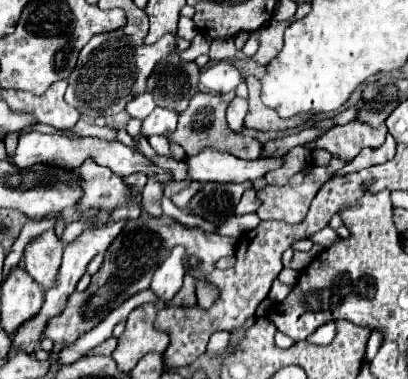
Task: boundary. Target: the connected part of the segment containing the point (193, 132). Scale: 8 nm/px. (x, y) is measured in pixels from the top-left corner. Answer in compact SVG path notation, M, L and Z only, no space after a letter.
M196 94L190 100L190 106L186 112L180 114L180 124L174 132L166 134L166 138L172 138L174 142L178 142L188 156L196 156L200 154L204 148L216 148L220 152L228 152L234 154L238 158L244 160L256 160L260 156L260 144L254 138L248 136L236 136L234 132L230 132L230 128L226 128L226 112L228 108L228 100L224 96L212 96L212 94Z

